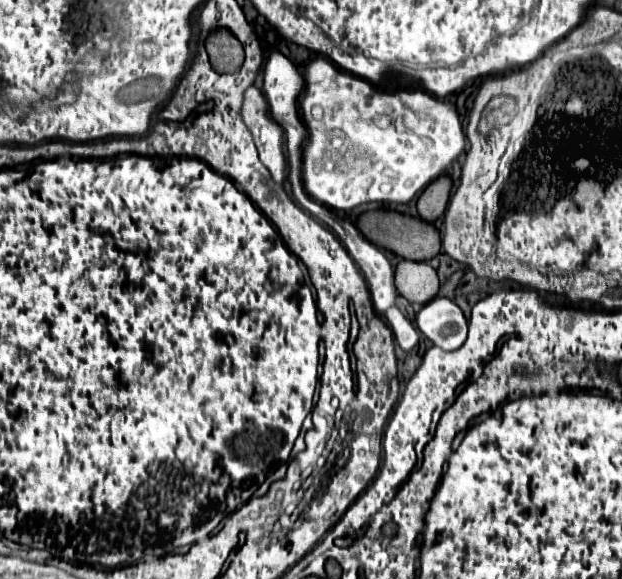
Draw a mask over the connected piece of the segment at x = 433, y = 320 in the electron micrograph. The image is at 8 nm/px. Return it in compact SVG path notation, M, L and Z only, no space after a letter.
M435 297L417 313L419 331L433 341L433 345L455 351L467 339L467 319L455 301Z

